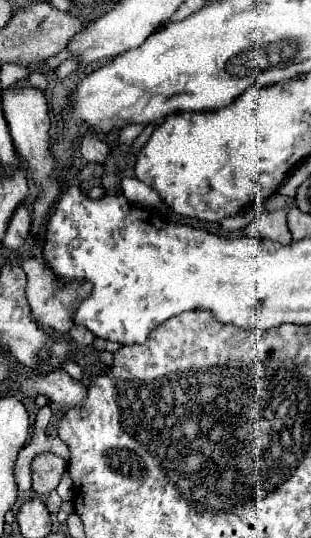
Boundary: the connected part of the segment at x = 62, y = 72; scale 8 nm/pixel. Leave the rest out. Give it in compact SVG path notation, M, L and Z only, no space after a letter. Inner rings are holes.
M68 58L68 60L64 60L58 68L56 68L56 78L58 80L62 80L64 76L68 76L68 74L72 74L76 68L80 68L80 62L78 62L78 58Z

